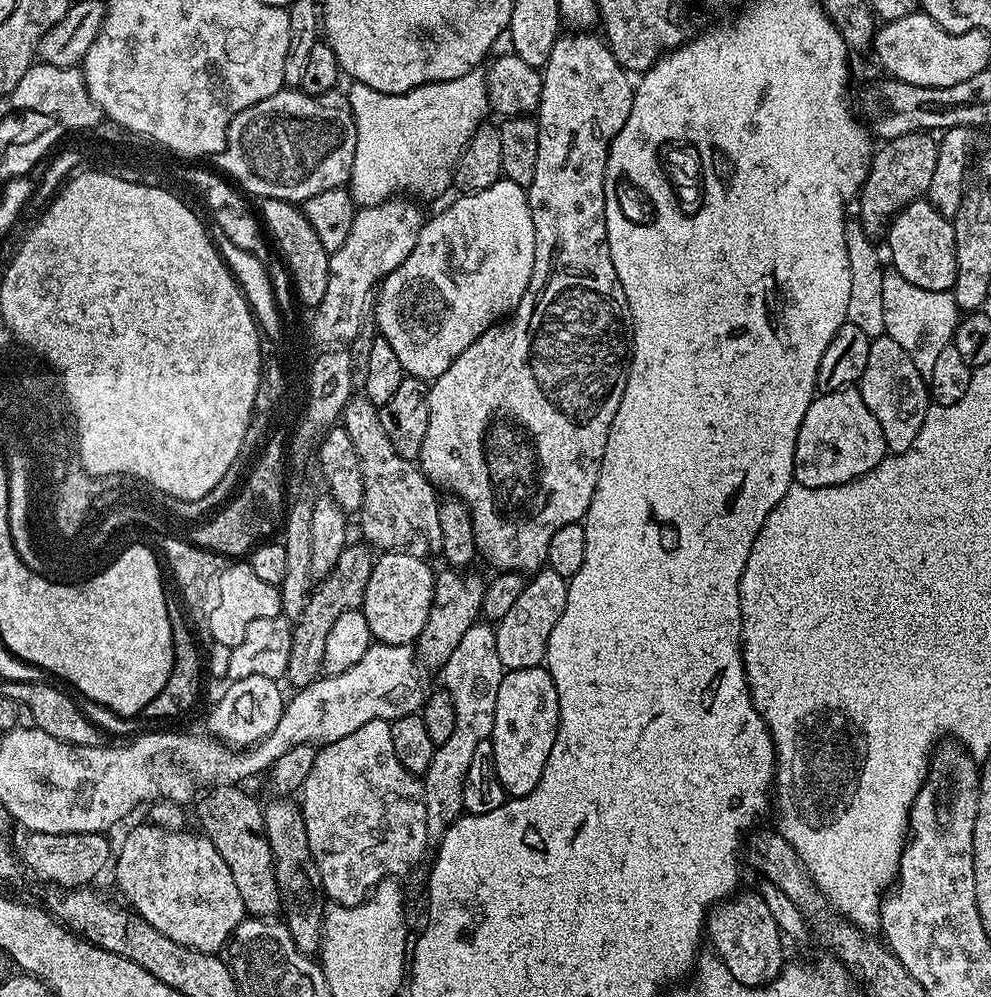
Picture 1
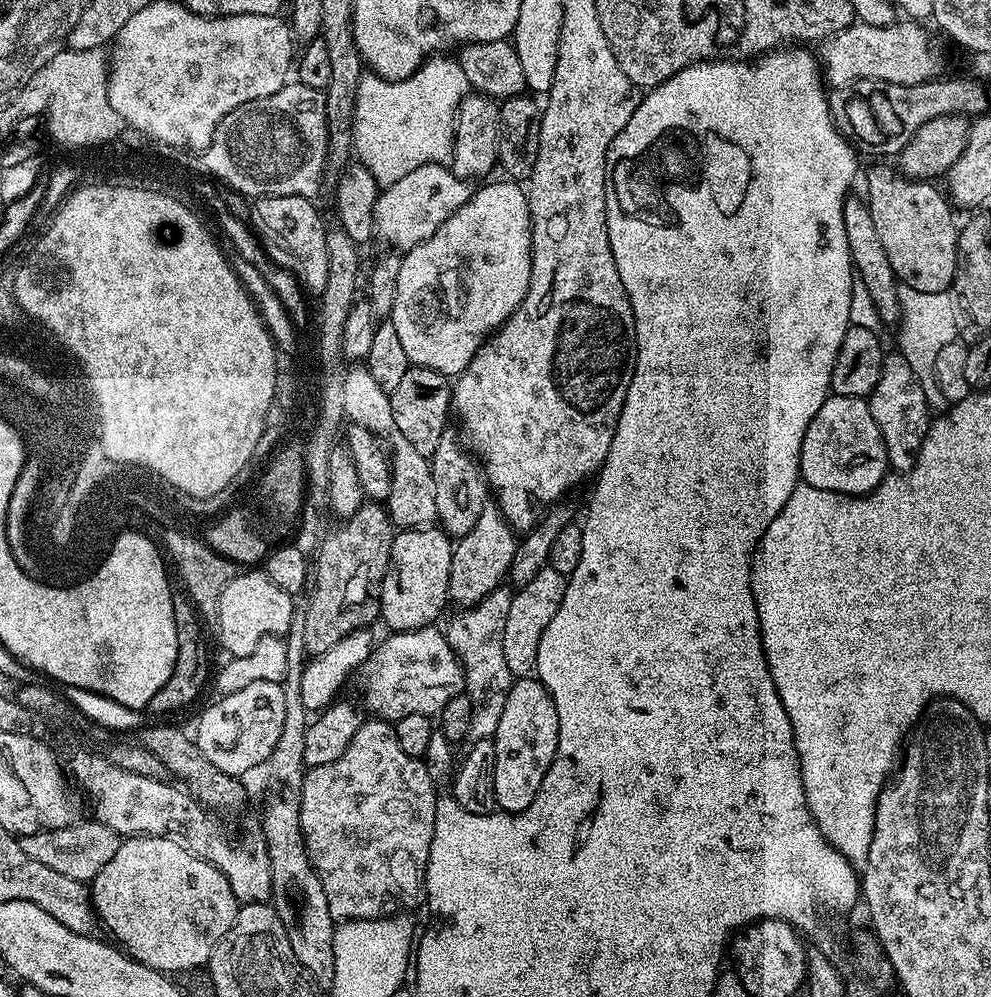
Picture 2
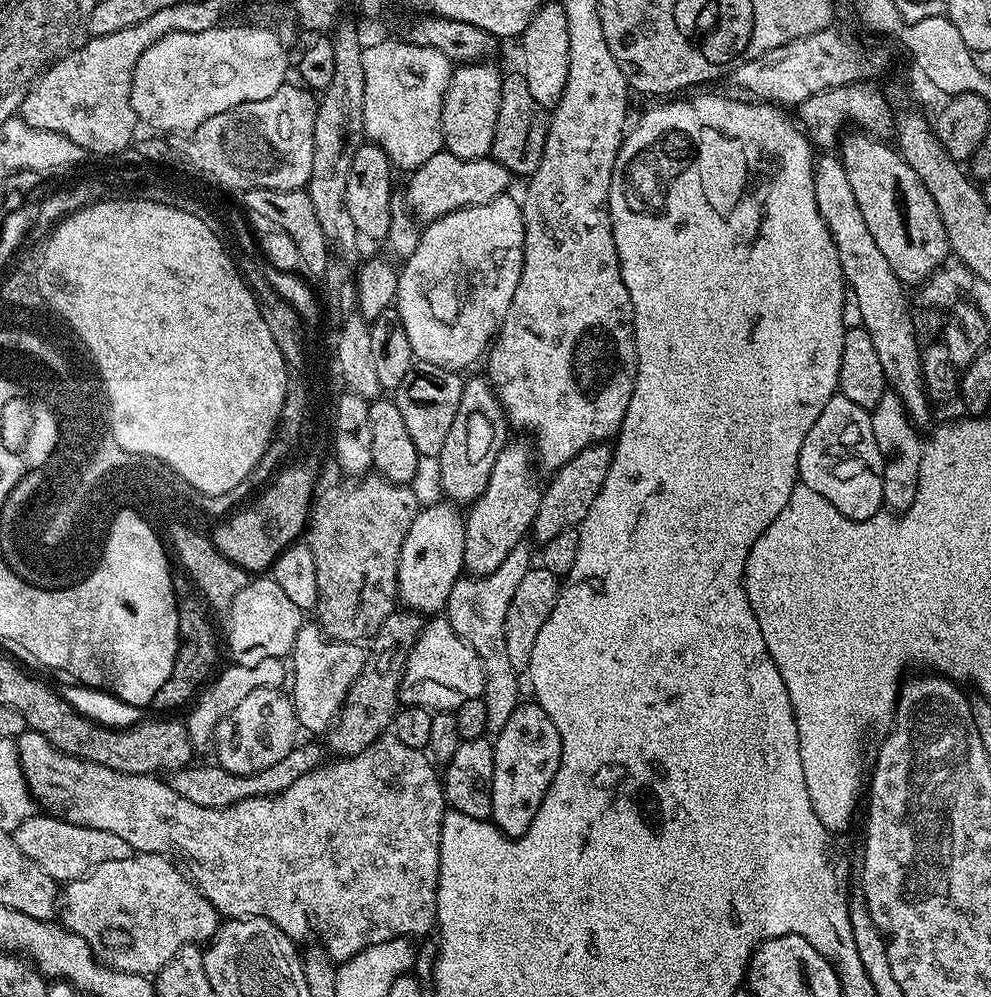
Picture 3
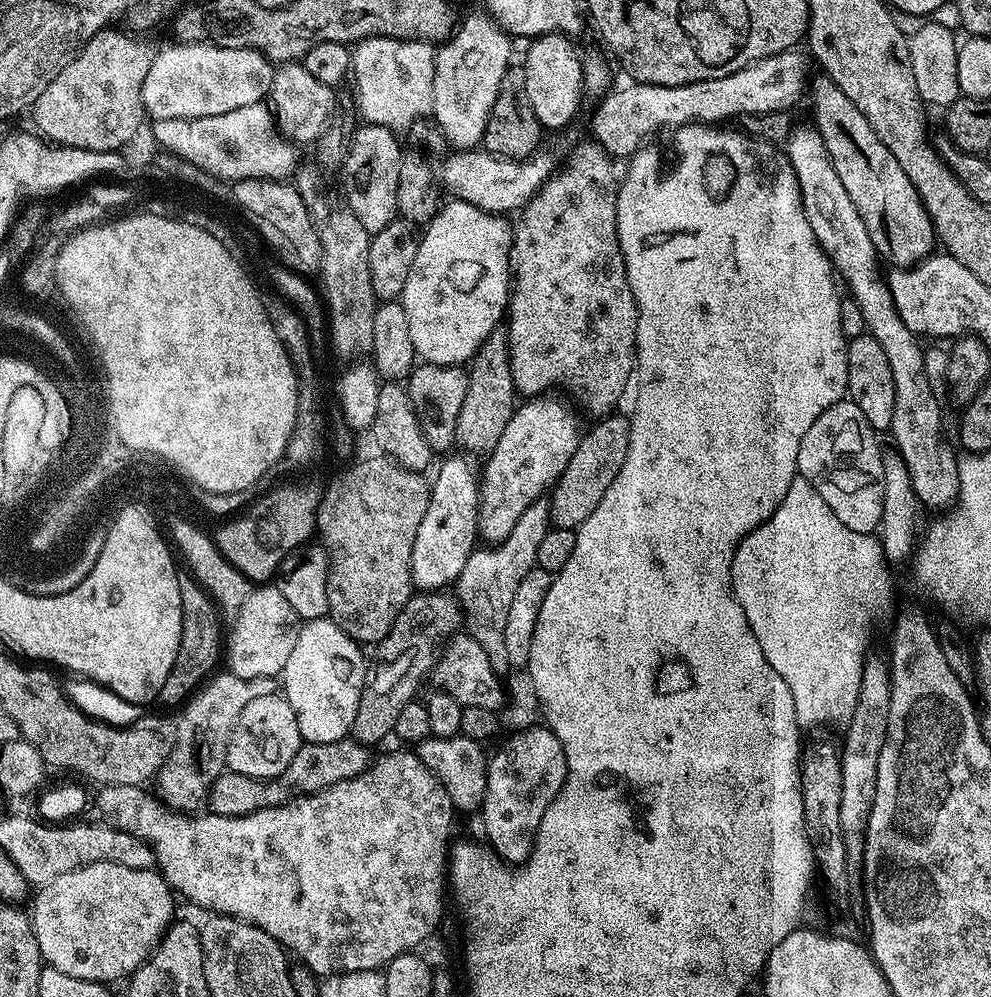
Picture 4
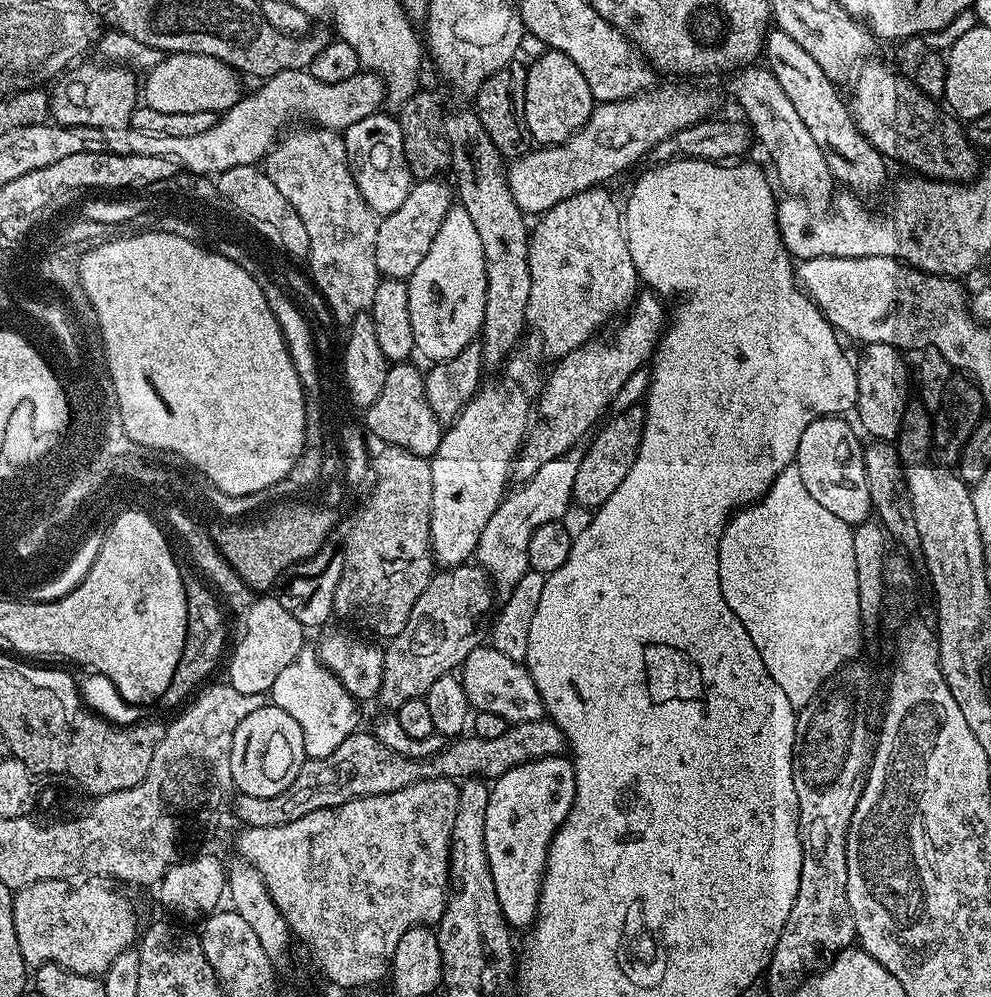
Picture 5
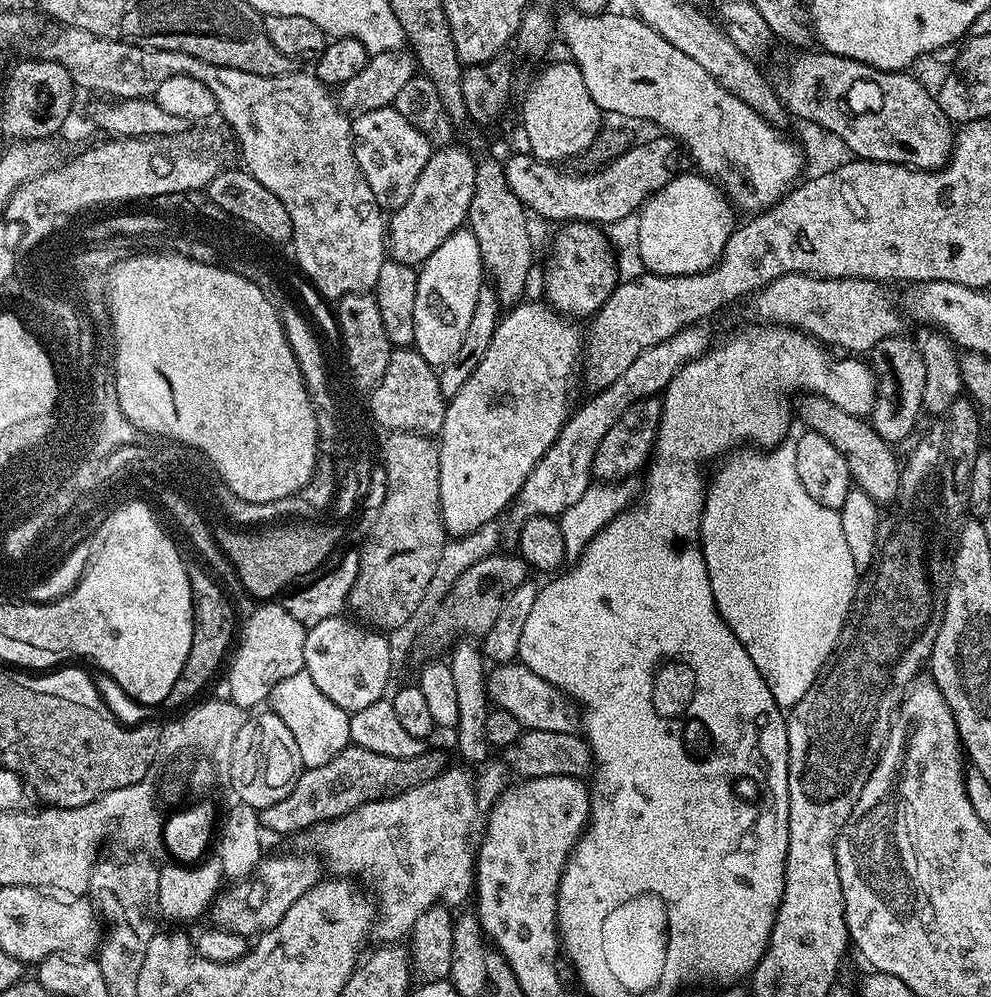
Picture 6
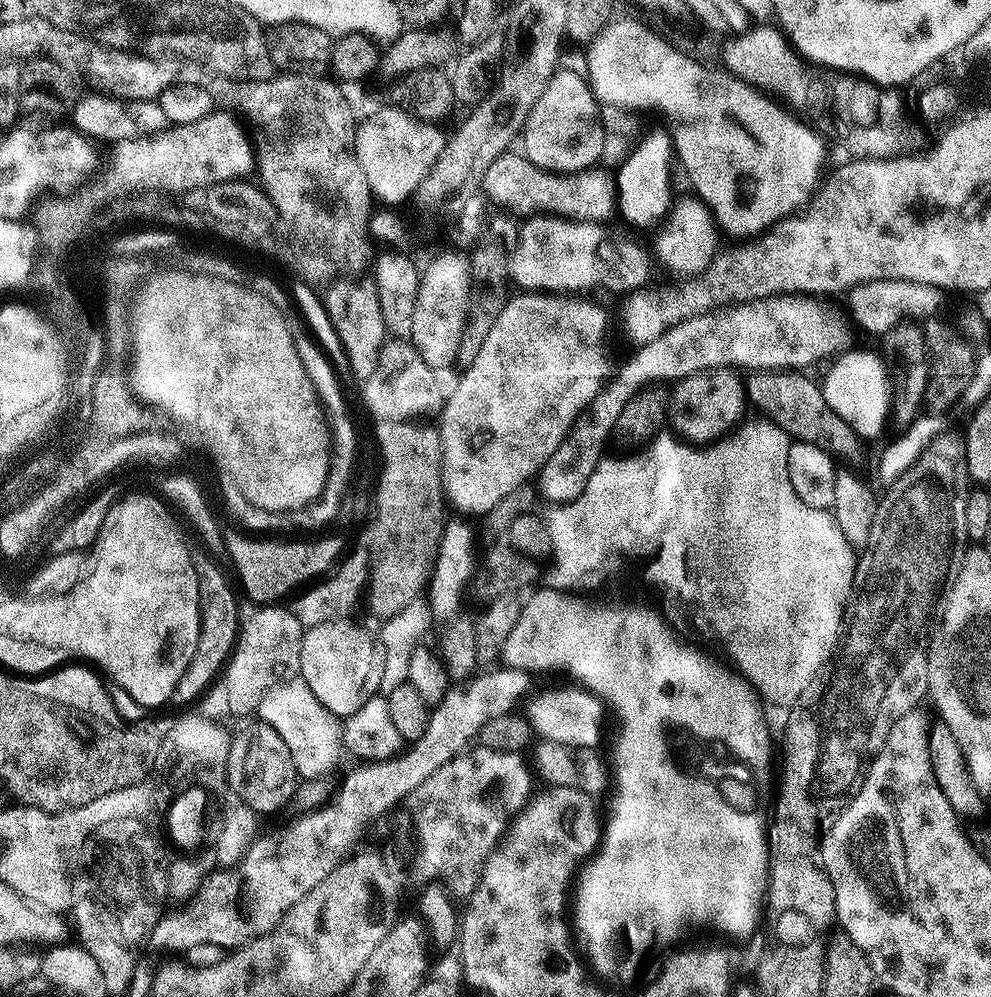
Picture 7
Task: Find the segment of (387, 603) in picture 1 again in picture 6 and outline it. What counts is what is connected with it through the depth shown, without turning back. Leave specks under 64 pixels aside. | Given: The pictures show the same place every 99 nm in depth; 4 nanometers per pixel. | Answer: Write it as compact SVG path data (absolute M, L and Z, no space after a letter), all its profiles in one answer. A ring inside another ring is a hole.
M528 303L509 307L501 315L494 338L490 338L486 358L478 362L462 390L446 404L446 418L438 434L440 505L444 531L452 538L468 535L483 523L496 520L499 512L515 501L526 478L530 478L530 470L534 470L546 450L550 450L573 407L572 387L578 384L578 365L582 360L581 329L579 332L569 317L547 303Z

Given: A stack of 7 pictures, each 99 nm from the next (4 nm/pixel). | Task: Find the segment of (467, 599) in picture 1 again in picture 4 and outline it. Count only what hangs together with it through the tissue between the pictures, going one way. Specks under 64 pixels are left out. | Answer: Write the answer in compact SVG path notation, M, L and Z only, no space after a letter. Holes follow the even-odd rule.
M541 394L525 399L513 411L510 422L506 422L506 430L502 430L502 438L498 438L494 450L487 453L488 465L482 468L482 475L480 476L480 527L478 536L481 541L487 542L489 545L501 544L506 538L506 534L510 534L510 530L514 530L518 518L522 518L526 506L530 506L535 500L541 499L560 479L560 475L566 470L566 466L570 466L570 458L574 458L574 450L578 450L580 445L582 427L580 428L581 413L571 403L569 404L563 404L556 397L556 394Z

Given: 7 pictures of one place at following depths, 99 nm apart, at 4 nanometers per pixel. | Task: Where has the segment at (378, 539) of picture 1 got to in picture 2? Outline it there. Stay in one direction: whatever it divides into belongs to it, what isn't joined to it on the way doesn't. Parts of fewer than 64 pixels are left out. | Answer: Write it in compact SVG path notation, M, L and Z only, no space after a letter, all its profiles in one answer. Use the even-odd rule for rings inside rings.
M366 366L349 367L346 374L347 383L344 386L344 405L346 417L351 423L366 426L375 436L379 436L390 453L392 466L392 481L386 501L386 511L397 529L422 528L431 525L436 520L434 506L434 478L429 457L418 454L406 438L402 438L402 430L394 423L392 413L392 398L378 382Z

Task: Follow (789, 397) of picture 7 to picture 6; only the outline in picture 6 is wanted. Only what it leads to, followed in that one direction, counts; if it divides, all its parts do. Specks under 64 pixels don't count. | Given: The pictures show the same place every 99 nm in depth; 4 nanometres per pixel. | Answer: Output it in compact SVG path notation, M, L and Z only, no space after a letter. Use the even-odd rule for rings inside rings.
M805 393L801 397L798 404L799 418L809 431L822 434L844 455L853 483L881 506L895 501L901 465L891 444L873 430L867 419L842 410L841 407L835 406L828 399L824 399L816 393Z

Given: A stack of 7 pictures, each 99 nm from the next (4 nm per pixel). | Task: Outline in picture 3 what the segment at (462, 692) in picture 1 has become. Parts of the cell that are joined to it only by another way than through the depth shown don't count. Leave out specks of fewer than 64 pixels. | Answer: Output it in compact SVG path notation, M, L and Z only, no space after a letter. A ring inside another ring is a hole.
M521 542L506 554L502 566L485 576L468 576L456 581L450 590L450 598L446 605L446 618L450 626L478 654L484 671L484 695L486 714L488 715L488 732L498 734L510 722L510 714L522 703L520 696L520 680L518 670L510 666L510 657L506 651L506 610L510 606L510 598L514 598L514 590L518 590L518 582L534 564L534 552Z

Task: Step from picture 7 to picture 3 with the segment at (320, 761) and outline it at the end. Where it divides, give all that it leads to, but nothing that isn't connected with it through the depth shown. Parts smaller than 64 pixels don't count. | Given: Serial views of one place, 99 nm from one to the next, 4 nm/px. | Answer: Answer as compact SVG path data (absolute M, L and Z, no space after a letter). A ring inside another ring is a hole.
M306 622L301 626L290 653L290 699L296 708L296 723L303 731L305 728L308 732L327 733L344 705L354 678L362 674L365 659L363 643L347 644L341 640L330 640L315 622Z

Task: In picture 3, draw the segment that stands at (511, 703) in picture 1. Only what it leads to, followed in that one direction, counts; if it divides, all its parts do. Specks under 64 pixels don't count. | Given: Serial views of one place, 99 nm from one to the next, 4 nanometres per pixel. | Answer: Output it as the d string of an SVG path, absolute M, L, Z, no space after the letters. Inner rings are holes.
M522 702L510 714L510 722L494 740L494 786L492 787L491 823L506 836L513 838L526 834L562 758L562 742L550 714L535 702Z

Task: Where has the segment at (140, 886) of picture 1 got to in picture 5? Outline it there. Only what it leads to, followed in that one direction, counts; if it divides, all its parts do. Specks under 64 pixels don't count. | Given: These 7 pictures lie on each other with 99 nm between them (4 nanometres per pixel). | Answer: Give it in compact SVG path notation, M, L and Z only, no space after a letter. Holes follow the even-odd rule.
M84 878L73 884L67 880L34 882L19 889L12 901L14 930L25 962L29 966L57 964L91 976L107 972L110 962L138 940L136 912L115 887L119 888L104 878Z

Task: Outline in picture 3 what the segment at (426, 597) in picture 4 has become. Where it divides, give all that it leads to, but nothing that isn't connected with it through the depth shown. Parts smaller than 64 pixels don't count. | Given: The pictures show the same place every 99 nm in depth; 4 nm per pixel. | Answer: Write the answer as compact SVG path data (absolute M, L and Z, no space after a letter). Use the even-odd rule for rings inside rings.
M411 610L394 611L390 618L386 618L386 622L382 622L380 632L374 637L374 643L371 645L373 648L367 653L362 674L354 678L344 699L344 705L326 733L326 748L331 755L333 752L333 757L362 754L366 746L370 746L391 729L400 704L400 679L404 673L404 663L408 661L408 651L414 646L421 627L421 613Z

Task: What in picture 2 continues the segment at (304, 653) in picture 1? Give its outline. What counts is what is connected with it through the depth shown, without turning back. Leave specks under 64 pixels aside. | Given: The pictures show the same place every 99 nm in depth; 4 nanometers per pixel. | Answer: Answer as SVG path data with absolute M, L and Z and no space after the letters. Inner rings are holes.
M366 502L354 515L341 519L337 528L330 527L321 535L320 544L314 553L314 567L310 572L310 591L307 593L308 604L304 608L306 618L305 650L309 657L321 656L334 646L334 642L342 642L346 634L357 632L359 628L368 628L377 623L380 615L380 587L384 575L388 572L390 550L394 525L387 511L379 503Z

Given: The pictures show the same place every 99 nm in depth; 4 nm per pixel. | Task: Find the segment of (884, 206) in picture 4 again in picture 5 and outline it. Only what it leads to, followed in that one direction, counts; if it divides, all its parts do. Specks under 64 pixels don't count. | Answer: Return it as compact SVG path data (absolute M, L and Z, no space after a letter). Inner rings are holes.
M779 30L769 31L765 42L763 55L768 56L766 66L778 78L778 86L786 90L786 98L794 106L794 111L806 122L806 130L818 142L818 150L822 150L822 158L826 158L826 166L830 166L833 181L842 183L857 194L876 192L884 183L887 185L888 168L886 158L858 130L852 109L842 97L836 93L837 81L831 80L814 62L811 54L806 54L790 34Z

